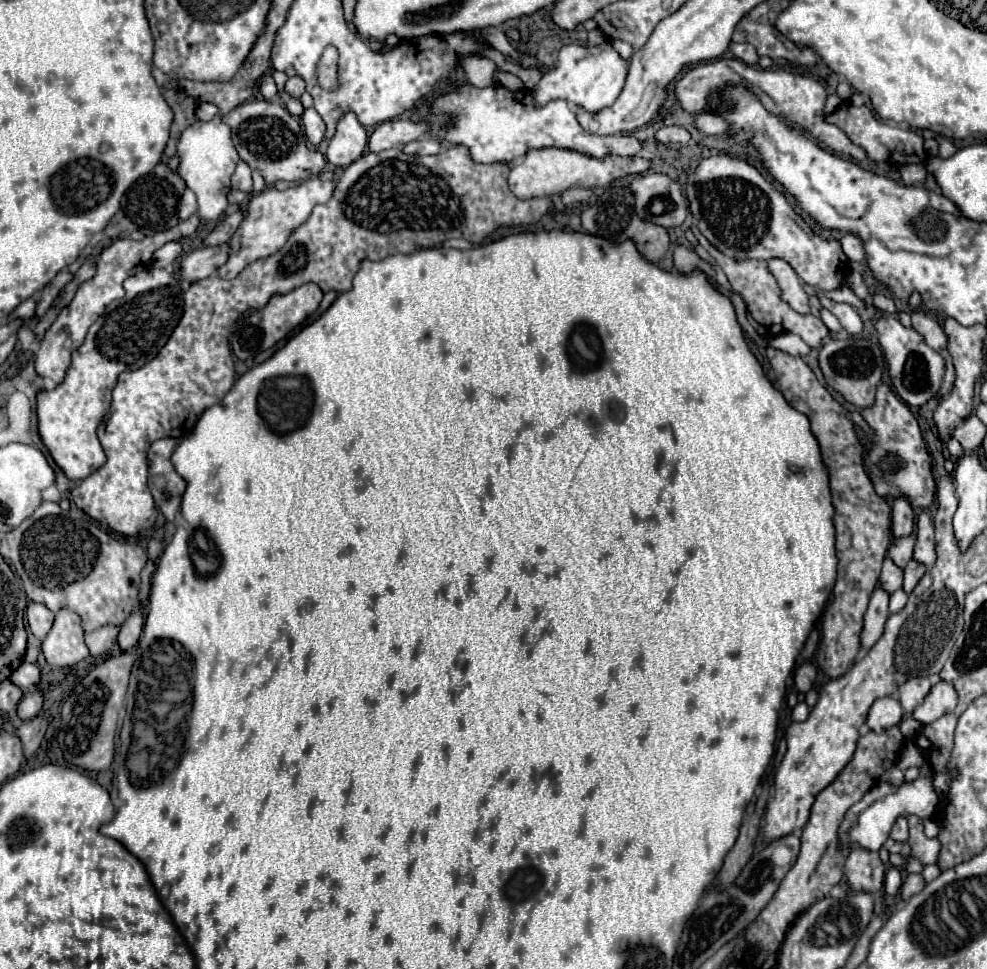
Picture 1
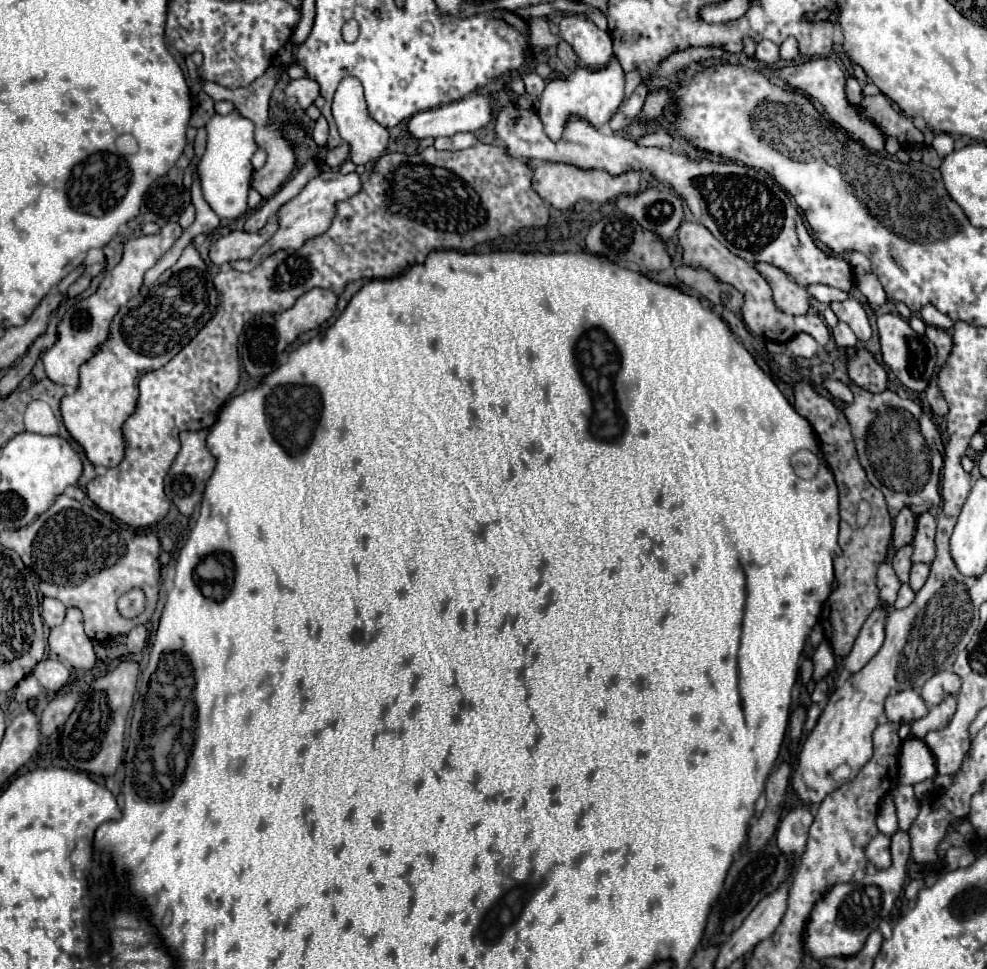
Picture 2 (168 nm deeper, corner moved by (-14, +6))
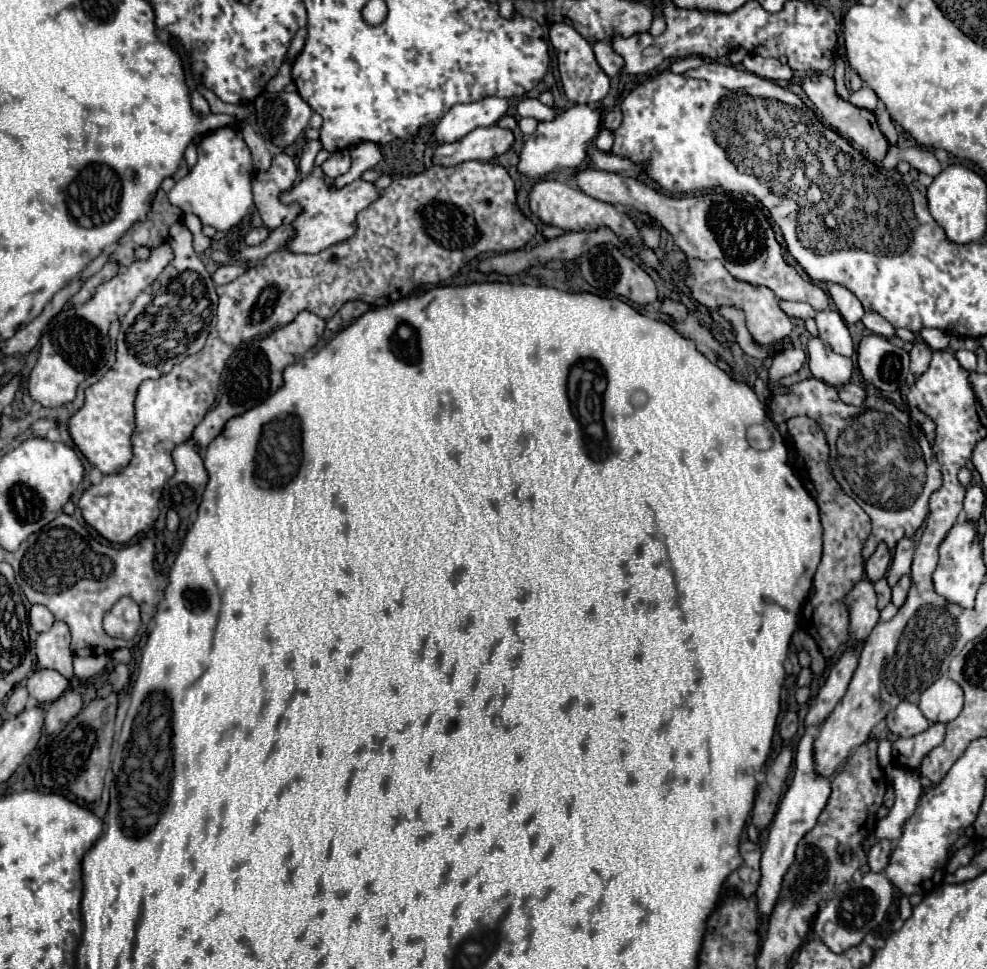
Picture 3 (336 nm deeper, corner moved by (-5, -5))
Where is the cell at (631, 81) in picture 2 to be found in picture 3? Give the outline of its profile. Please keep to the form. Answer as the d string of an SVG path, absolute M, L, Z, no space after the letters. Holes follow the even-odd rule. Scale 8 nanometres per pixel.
M602 130L602 132L598 134L598 138L596 138L596 146L598 146L602 152L610 152L612 144L614 144L614 132L612 132L612 130Z

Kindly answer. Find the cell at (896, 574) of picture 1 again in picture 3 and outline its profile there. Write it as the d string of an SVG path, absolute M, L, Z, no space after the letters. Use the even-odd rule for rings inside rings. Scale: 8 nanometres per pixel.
M868 578L860 580L854 590L846 596L846 604L850 610L850 638L856 640L856 644L864 642L880 620L876 600L878 596L874 584Z

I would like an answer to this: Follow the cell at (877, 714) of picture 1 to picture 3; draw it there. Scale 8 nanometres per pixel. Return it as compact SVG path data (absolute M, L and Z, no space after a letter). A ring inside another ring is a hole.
M900 702L888 716L886 716L888 730L896 736L914 736L918 732L924 732L930 722L924 718L920 708L912 702Z

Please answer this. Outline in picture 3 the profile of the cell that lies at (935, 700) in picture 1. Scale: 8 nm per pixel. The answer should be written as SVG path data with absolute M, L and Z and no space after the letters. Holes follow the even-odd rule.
M936 722L930 724L928 730L910 736L910 738L898 738L892 744L892 758L898 766L910 768L910 770L918 770L918 764L922 762L922 756L926 756L926 752L930 752L930 748L936 748L938 744L942 744L944 740L944 724Z

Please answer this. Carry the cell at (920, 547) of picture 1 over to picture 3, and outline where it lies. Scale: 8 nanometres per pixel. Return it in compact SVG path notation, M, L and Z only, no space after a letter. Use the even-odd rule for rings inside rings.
M902 538L902 540L896 544L894 558L892 558L892 568L888 570L890 586L894 586L894 584L900 580L900 576L910 574L914 550L916 550L916 544L914 544L914 540L912 540L912 538Z

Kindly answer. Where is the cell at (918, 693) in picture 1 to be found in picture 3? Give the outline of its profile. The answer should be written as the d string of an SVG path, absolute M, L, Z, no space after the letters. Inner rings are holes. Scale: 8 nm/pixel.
M940 676L930 688L926 688L920 696L920 710L930 722L950 722L962 710L964 698L962 688L954 684L948 676Z

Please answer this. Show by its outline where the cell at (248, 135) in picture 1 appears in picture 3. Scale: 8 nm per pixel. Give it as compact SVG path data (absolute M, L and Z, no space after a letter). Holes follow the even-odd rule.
M348 150L334 152L334 154L322 164L322 172L324 172L324 176L328 176L330 180L334 180L334 178L338 178L340 174L348 172L348 168L350 168L350 154L348 154Z

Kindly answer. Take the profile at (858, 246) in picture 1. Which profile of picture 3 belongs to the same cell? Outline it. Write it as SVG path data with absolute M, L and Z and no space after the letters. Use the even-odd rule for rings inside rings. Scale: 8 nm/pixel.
M828 284L826 292L834 300L838 312L842 314L842 318L846 322L858 322L864 316L864 308L862 308L860 300L848 288L844 288L840 284Z

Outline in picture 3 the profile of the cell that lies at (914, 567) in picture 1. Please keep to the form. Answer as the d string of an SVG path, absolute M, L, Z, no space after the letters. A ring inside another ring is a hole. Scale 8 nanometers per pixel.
M902 576L898 580L898 584L892 588L892 602L894 602L894 606L900 608L904 604L904 600L906 600L906 596L910 592L910 584L912 584L910 576Z

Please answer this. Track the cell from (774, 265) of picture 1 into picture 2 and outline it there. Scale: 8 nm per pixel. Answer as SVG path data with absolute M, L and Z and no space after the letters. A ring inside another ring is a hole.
M757 263L755 269L765 277L771 285L775 307L787 315L805 315L809 311L809 295L807 289L791 281L791 277L767 263Z

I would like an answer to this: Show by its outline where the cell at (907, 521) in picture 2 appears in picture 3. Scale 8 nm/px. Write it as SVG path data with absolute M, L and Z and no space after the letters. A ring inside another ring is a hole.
M882 542L876 552L866 560L866 576L876 582L880 580L882 576L886 576L888 572L888 566L890 566L890 560L892 560L892 554L890 554L890 548Z

